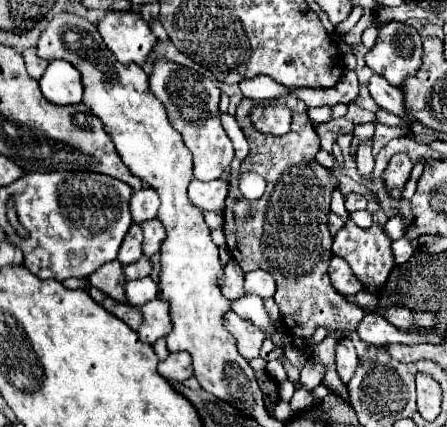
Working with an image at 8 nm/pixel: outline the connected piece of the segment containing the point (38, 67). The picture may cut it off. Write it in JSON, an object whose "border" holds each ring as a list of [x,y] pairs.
{"border":[[[29,47],[23,51],[23,59],[25,59],[25,65],[27,65],[27,73],[33,77],[33,79],[41,79],[41,75],[45,73],[47,69],[47,61],[41,59],[35,51],[35,47]]]}

